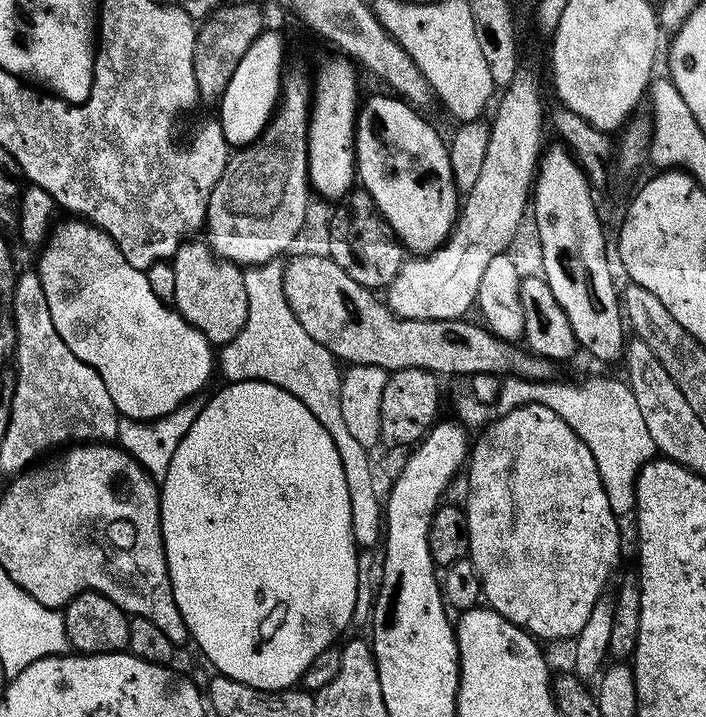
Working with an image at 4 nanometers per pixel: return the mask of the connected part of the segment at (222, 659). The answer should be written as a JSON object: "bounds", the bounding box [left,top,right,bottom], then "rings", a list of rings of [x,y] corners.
{"bounds":[159,380,358,692],"rings":[[[243,380],[237,384],[228,382],[223,386],[225,388],[221,392],[214,393],[205,402],[204,408],[202,404],[202,407],[197,411],[194,418],[194,426],[190,426],[190,430],[186,430],[186,438],[182,438],[182,442],[178,442],[178,450],[174,450],[174,458],[170,458],[170,470],[166,474],[164,481],[159,485],[160,529],[162,530],[162,538],[164,539],[164,553],[166,554],[166,562],[168,563],[170,582],[174,590],[174,602],[186,622],[191,643],[193,645],[196,643],[200,647],[201,654],[216,667],[215,671],[219,675],[229,676],[246,686],[257,688],[263,692],[282,692],[299,685],[304,672],[314,662],[314,658],[317,658],[323,651],[331,649],[336,644],[336,635],[344,627],[347,629],[352,622],[355,595],[358,594],[358,566],[356,565],[358,549],[356,539],[352,533],[352,527],[350,526],[350,489],[346,486],[346,474],[342,471],[345,461],[342,458],[338,458],[338,446],[334,446],[334,438],[330,438],[330,434],[326,434],[322,422],[318,422],[318,418],[314,418],[314,414],[310,414],[310,410],[306,410],[306,406],[302,406],[302,402],[298,402],[298,398],[294,398],[294,394],[290,394],[270,382],[262,382],[261,380]]]}

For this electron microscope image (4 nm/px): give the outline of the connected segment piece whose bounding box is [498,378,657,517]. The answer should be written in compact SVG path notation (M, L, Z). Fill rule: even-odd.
M559 378L551 380L505 379L500 386L499 411L509 412L524 404L541 404L554 410L554 414L558 414L558 418L562 418L562 422L566 422L566 426L570 426L570 430L574 430L574 434L588 447L590 454L594 454L594 462L598 466L598 474L606 490L606 498L610 498L610 510L614 510L616 517L634 511L636 479L640 471L644 469L644 465L657 455L657 451L654 446L654 438L650 438L650 429L646 427L646 422L642 419L642 410L638 410L638 401L635 400L631 388L623 379L616 380L613 384L608 380L588 380L585 384L563 384Z

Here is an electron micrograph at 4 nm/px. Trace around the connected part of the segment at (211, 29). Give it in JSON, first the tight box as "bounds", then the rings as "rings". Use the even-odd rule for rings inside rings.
{"bounds":[194,4,265,101],"rings":[[[252,4],[223,7],[203,21],[202,27],[196,33],[194,54],[194,72],[201,101],[219,101],[230,78],[234,78],[234,70],[238,70],[238,62],[242,62],[242,54],[246,54],[246,50],[250,50],[253,42],[260,37],[265,27],[263,24],[263,14]]]}

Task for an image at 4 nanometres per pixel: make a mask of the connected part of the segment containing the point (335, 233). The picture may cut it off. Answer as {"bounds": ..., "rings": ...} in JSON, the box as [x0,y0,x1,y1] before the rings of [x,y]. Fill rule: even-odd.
{"bounds":[327,191,406,290],"rings":[[[349,191],[335,208],[336,213],[328,224],[327,255],[331,256],[334,262],[338,262],[338,266],[342,266],[342,270],[346,270],[346,274],[350,274],[354,282],[373,290],[387,289],[405,262],[406,249],[403,243],[396,239],[396,233],[378,210],[369,192]]]}

